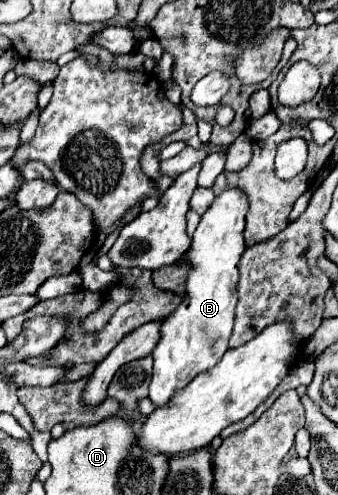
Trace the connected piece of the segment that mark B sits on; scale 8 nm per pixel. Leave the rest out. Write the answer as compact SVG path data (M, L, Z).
M226 189L214 199L212 207L202 215L202 221L192 235L192 245L186 253L186 261L192 265L192 269L186 275L184 299L182 299L180 307L176 307L176 311L172 311L172 315L168 315L162 321L160 341L152 351L154 375L152 375L152 383L150 383L150 399L156 407L166 405L178 389L186 387L198 373L214 367L222 359L222 355L228 351L228 339L232 335L232 323L234 323L234 309L238 303L238 295L236 295L236 285L238 285L238 275L240 275L238 263L246 249L246 245L244 245L246 211L248 211L246 195L238 189Z

